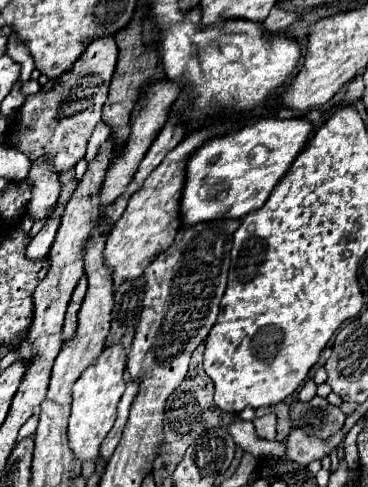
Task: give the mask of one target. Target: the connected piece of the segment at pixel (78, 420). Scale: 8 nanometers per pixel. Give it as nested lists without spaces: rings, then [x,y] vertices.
[[[113,344],[105,348],[93,364],[81,374],[81,378],[73,386],[73,412],[69,418],[69,444],[79,462],[95,460],[99,456],[99,446],[109,434],[117,418],[117,404],[125,392],[125,350],[121,344]]]

